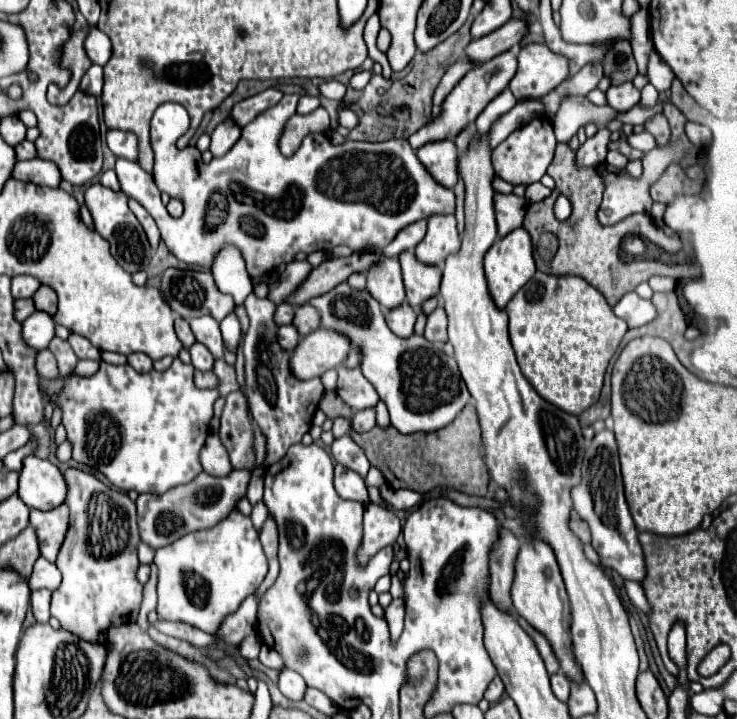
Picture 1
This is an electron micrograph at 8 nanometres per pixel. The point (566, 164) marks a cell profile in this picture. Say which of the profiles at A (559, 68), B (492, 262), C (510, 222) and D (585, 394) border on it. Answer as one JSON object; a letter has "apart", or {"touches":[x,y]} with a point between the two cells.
{"A":"apart","B":{"touches":[530,237]},"C":{"touches":[524,214]},"D":{"touches":[587,283]}}

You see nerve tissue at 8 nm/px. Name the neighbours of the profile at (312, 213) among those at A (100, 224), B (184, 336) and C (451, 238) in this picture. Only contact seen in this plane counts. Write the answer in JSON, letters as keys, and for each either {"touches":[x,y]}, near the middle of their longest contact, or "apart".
{"A":{"touches":[125,194]},"B":"apart","C":{"touches":[439,212]}}

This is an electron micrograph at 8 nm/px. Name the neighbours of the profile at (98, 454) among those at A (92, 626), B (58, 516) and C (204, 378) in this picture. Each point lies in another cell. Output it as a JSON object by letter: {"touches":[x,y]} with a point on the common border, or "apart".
{"A":{"touches":[120,490]},"B":"apart","C":{"touches":[200,387]}}

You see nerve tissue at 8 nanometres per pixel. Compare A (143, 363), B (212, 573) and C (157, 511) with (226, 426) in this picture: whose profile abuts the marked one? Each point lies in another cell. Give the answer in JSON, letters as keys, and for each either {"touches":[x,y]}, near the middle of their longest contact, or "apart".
{"A":"apart","B":"apart","C":{"touches":[242,470]}}

